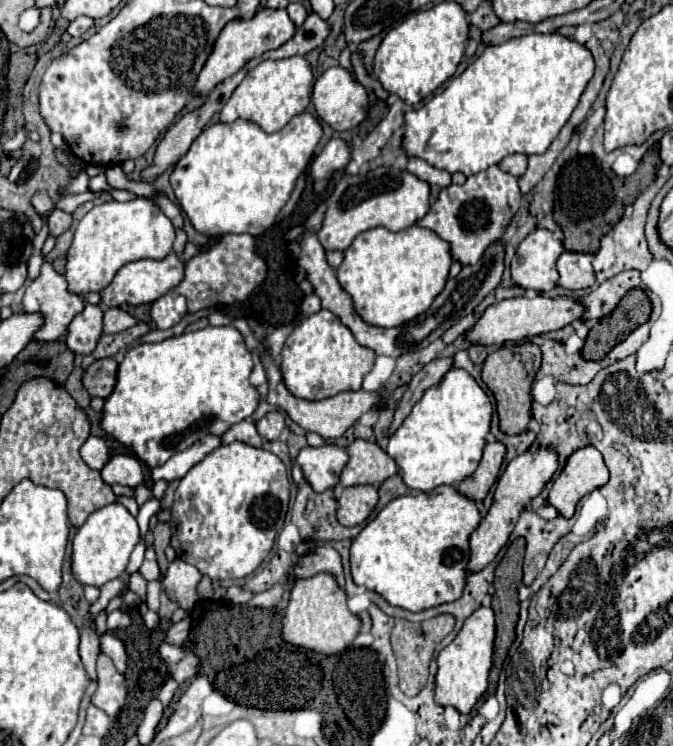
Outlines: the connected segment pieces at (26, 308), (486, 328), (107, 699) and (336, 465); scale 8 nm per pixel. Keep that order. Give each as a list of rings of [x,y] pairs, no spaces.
[[[43,262],[41,266],[41,274],[39,278],[35,278],[27,290],[25,290],[25,296],[23,296],[23,302],[21,302],[21,310],[23,312],[39,312],[43,316],[43,326],[33,334],[33,340],[35,342],[57,342],[61,340],[63,336],[67,336],[67,326],[69,322],[79,314],[83,312],[85,308],[85,302],[67,290],[67,280],[65,276],[61,274],[55,274],[53,266],[49,262]]]
[[[535,296],[535,298],[509,298],[501,300],[485,310],[485,314],[479,318],[479,322],[469,330],[469,340],[473,344],[505,344],[505,342],[515,342],[525,338],[533,338],[545,332],[559,330],[567,324],[573,324],[577,320],[583,320],[585,306],[581,300],[575,300],[571,296],[565,298],[545,298],[545,296]]]
[[[99,654],[97,658],[97,690],[91,696],[91,704],[107,712],[107,716],[115,718],[127,698],[127,688],[123,686],[123,676],[113,666],[107,654]]]
[[[331,444],[317,448],[305,446],[295,462],[301,466],[303,476],[311,488],[315,492],[323,492],[339,484],[339,474],[347,464],[347,450]]]

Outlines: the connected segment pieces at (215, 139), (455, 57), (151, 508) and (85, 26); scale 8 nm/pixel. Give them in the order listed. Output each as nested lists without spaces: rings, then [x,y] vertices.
[[[309,112],[295,114],[279,132],[273,134],[263,132],[255,122],[243,118],[231,124],[223,122],[211,124],[197,136],[189,152],[175,164],[175,170],[171,172],[173,192],[197,232],[203,232],[207,236],[221,236],[221,234],[259,236],[273,226],[279,210],[289,200],[297,178],[309,166],[309,160],[315,152],[315,146],[321,140],[321,134],[323,130],[319,120]]]
[[[457,2],[435,4],[429,10],[421,10],[421,12],[413,14],[411,18],[407,18],[401,26],[393,28],[383,38],[383,42],[377,50],[377,56],[375,56],[375,72],[373,74],[377,76],[377,80],[383,84],[383,88],[387,92],[397,94],[407,104],[419,104],[421,100],[431,96],[441,84],[445,84],[455,74],[455,70],[457,70],[457,66],[465,54],[467,38],[469,38],[467,12]]]
[[[151,499],[139,508],[137,522],[140,529],[140,536],[145,536],[148,528],[149,521],[153,515],[156,514],[161,508],[161,500]]]
[[[81,16],[81,18],[77,18],[77,20],[73,20],[73,22],[69,24],[67,32],[69,32],[73,38],[79,38],[79,36],[83,36],[91,26],[93,26],[93,20]]]

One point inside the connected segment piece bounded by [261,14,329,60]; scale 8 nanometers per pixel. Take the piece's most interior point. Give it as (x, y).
(313, 31)

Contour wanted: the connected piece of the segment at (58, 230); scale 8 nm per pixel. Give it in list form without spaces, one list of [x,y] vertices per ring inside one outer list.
[[[55,208],[53,214],[49,216],[49,228],[51,228],[51,236],[61,236],[73,222],[71,214],[65,214],[63,210]]]

